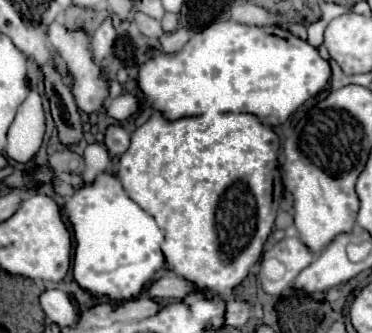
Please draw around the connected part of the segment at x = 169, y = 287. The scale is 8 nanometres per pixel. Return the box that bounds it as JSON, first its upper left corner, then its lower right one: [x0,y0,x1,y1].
[146,274,192,302]

